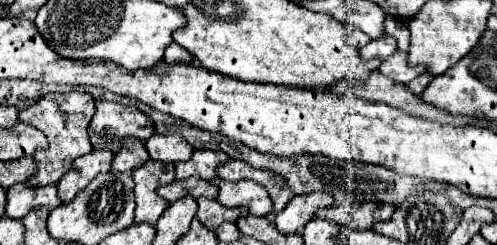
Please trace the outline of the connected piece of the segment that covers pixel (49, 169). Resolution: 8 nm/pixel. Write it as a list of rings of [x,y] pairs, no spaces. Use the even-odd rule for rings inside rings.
[[[72,91],[72,93],[54,93],[54,95],[50,93],[20,113],[20,119],[24,123],[38,127],[48,139],[46,149],[34,151],[34,161],[38,165],[38,171],[30,177],[32,187],[44,187],[44,185],[58,183],[60,177],[70,171],[74,159],[86,155],[92,149],[88,141],[88,123],[94,111],[96,111],[94,99],[88,93]]]

